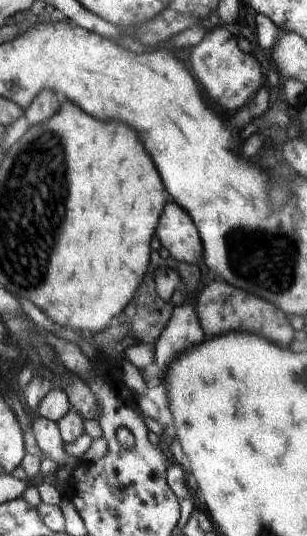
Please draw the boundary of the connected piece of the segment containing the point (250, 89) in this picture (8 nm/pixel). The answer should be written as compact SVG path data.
M222 26L213 29L202 38L193 50L191 50L191 66L193 66L193 72L197 76L197 80L201 82L201 86L205 88L207 96L219 104L223 108L223 112L235 112L241 107L247 107L250 104L248 101L257 92L257 89L262 85L263 80L267 82L265 77L262 76L261 66L259 62L249 53L249 51L240 43L239 38L233 38L232 34L229 34L227 30L223 30Z

